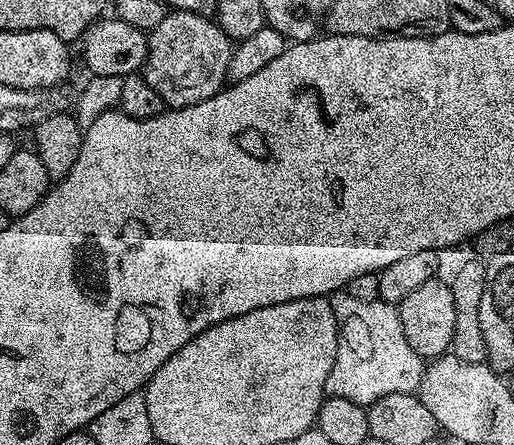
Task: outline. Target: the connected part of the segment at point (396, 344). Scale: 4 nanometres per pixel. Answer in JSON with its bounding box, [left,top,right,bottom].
[327,290,426,406]

